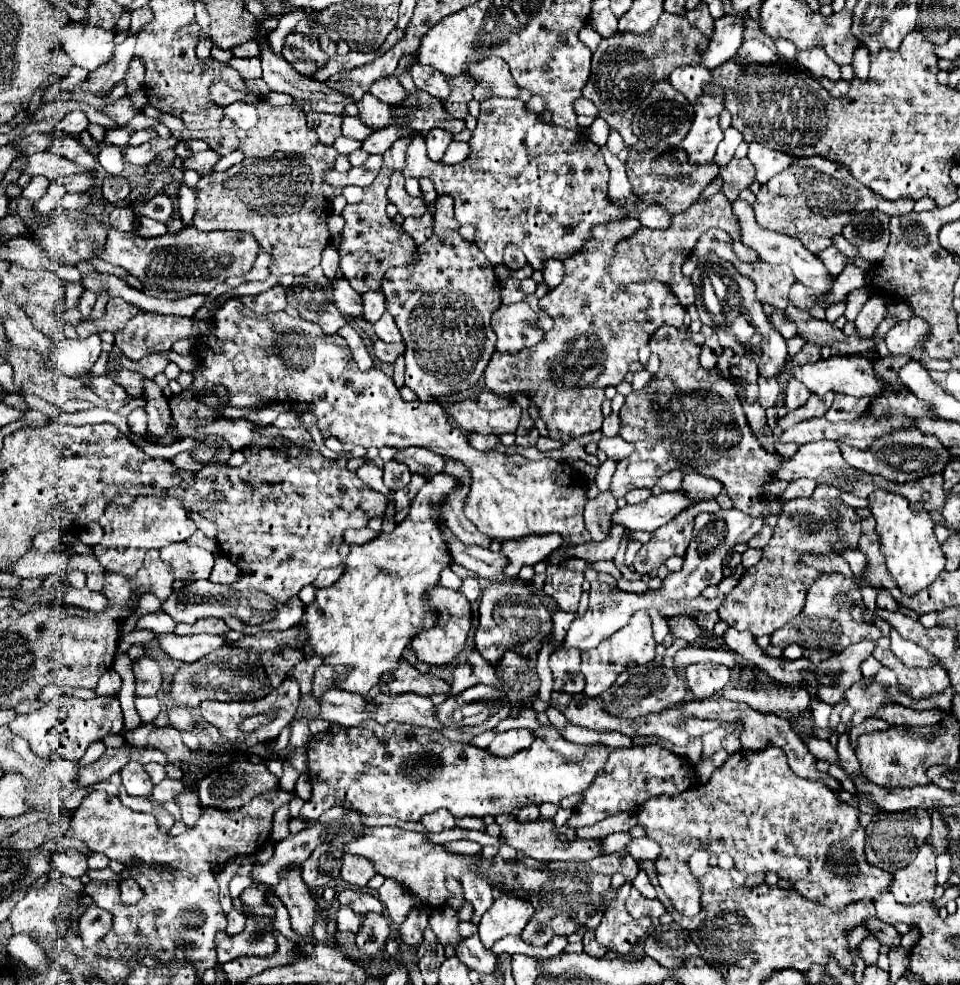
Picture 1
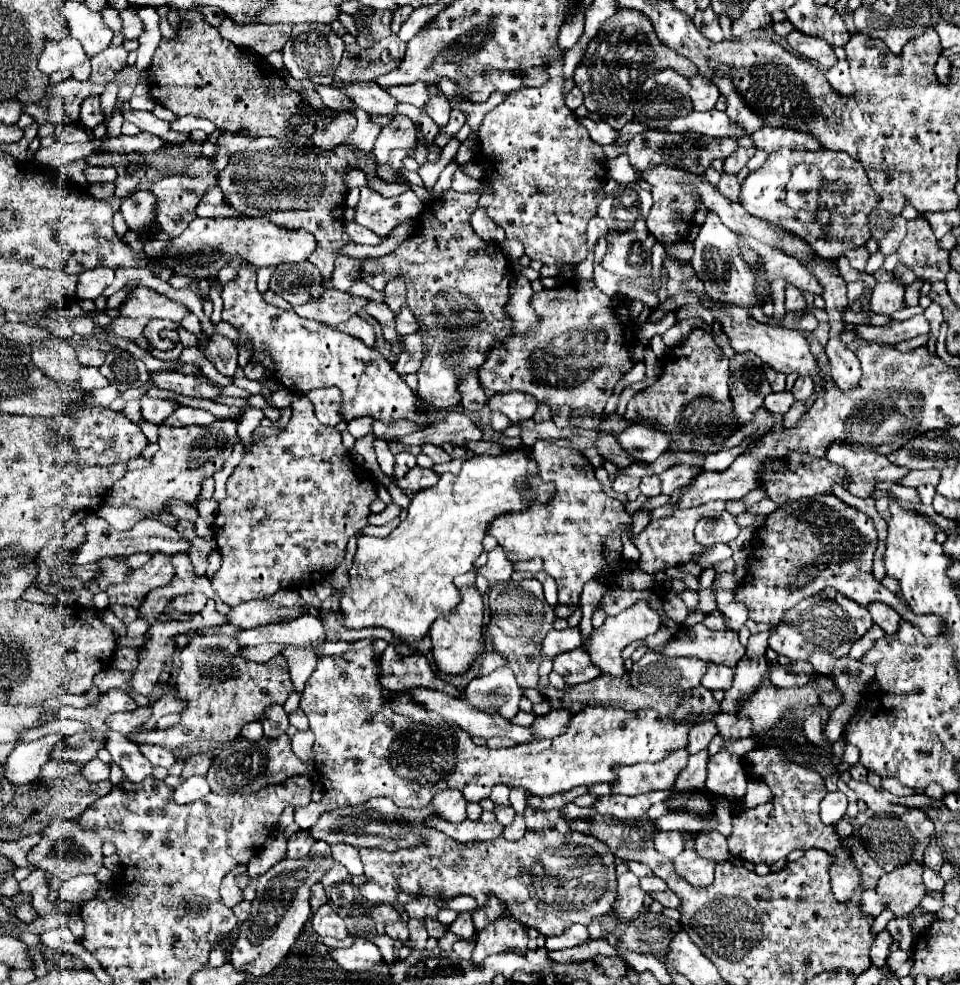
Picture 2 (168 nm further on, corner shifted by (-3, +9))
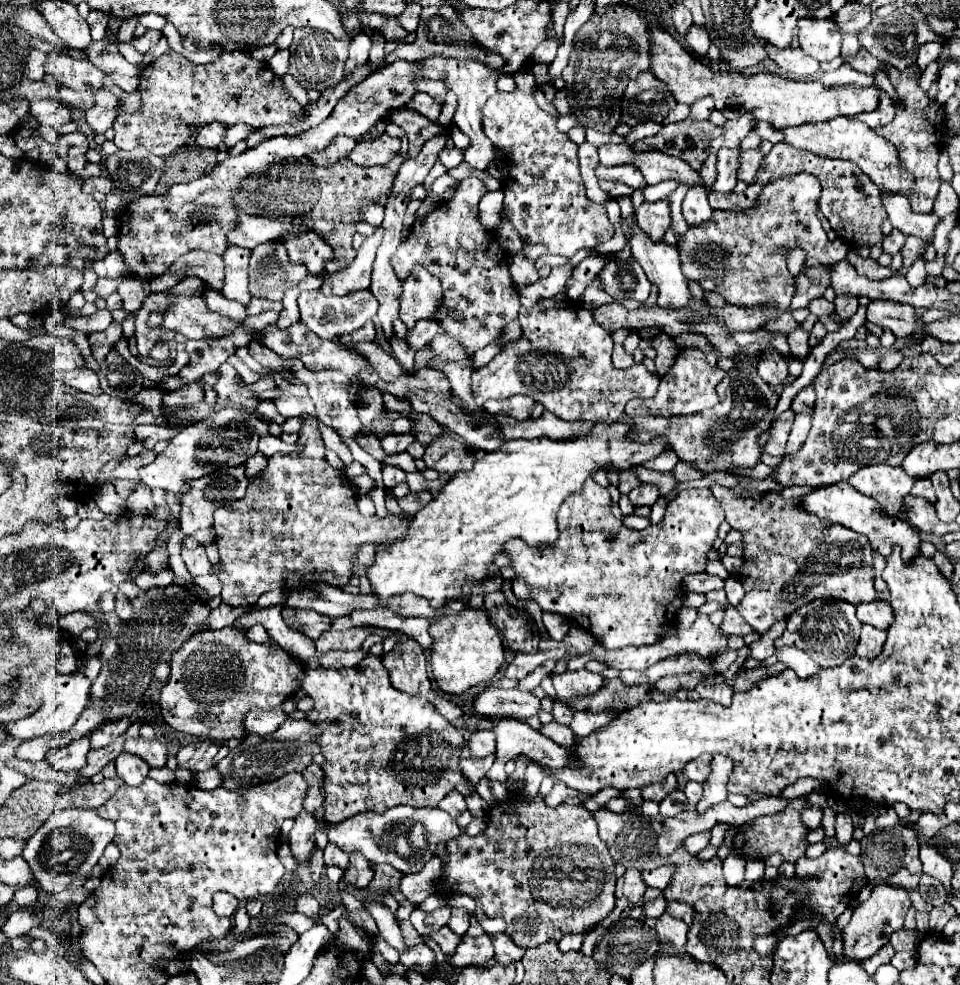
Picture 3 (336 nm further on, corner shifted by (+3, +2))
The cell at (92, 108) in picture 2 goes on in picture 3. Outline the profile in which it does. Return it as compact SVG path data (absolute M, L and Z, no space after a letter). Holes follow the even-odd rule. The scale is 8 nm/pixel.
M102 87L94 93L94 107L86 111L86 121L96 133L104 133L108 127L112 127L118 115L116 109L118 109L118 97Z

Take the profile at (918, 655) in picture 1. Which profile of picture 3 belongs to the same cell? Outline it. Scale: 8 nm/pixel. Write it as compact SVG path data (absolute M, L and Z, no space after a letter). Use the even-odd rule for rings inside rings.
M874 599L872 603L858 607L858 619L876 629L888 629L888 625L892 623L892 607L884 599Z

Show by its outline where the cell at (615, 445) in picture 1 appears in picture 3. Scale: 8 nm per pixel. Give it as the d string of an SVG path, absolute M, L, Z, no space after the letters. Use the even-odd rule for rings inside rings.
M666 449L664 453L660 453L660 457L656 457L656 471L672 471L678 463L678 455L672 449Z

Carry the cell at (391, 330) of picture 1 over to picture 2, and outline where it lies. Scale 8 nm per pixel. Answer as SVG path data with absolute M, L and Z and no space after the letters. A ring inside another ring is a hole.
M400 308L400 312L396 314L396 332L400 336L404 336L404 334L414 332L416 328L418 328L418 324L416 324L416 318L412 316L412 312L408 312L408 308Z

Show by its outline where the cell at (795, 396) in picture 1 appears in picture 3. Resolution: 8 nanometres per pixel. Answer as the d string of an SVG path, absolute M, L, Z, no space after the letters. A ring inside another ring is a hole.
M808 385L792 399L792 411L794 413L812 413L814 411L814 401L816 401L814 387Z

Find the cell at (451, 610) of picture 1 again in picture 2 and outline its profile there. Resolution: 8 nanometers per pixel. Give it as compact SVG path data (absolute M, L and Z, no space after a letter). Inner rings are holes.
M474 586L462 588L462 602L457 611L450 615L442 615L434 621L434 626L430 626L430 640L432 640L432 656L440 672L444 674L466 674L474 660L484 652L484 638L482 638L482 616L484 616L484 606L482 606L482 596L478 598L478 590Z

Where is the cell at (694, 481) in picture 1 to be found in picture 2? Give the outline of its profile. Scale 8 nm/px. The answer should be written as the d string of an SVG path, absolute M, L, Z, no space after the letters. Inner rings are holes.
M744 440L738 448L732 448L732 450L720 450L716 454L706 454L702 468L704 470L726 470L726 466L730 466L730 462L734 462L734 458L746 448L746 444L748 444L748 440Z

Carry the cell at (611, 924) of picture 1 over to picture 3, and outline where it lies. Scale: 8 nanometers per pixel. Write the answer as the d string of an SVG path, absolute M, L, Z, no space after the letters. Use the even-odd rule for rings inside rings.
M626 869L626 873L616 881L616 897L626 897L632 905L640 903L646 891L646 883L642 881L642 871Z

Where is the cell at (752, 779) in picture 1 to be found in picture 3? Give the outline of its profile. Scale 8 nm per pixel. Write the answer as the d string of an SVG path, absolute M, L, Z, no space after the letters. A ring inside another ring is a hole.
M786 809L784 813L776 816L762 816L757 820L763 829L738 829L738 835L734 839L736 853L740 853L744 857L754 857L754 859L766 859L772 853L780 853L784 857L784 861L790 861L790 863L798 861L804 855L804 851L808 847L808 843L806 843L808 829L802 825L798 811L792 813L792 809Z

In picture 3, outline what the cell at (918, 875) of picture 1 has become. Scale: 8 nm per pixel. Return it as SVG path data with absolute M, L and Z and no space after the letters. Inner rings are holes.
M888 885L872 889L870 897L852 911L850 923L842 929L846 961L862 961L866 957L872 957L880 947L884 947L890 941L890 935L894 931L902 929L904 917L910 907L912 907L912 901L908 897L908 891L904 891L904 889L888 887Z

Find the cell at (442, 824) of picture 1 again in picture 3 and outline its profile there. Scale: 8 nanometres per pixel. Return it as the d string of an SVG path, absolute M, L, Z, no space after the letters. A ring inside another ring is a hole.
M450 791L450 793L440 801L438 807L444 809L446 813L450 813L454 819L458 819L458 817L466 811L466 801L464 801L464 797L462 797L460 793Z

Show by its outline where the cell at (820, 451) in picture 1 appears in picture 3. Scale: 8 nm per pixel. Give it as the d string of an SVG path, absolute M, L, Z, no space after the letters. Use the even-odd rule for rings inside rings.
M874 465L860 469L860 473L850 477L850 483L864 495L880 501L886 513L898 513L902 499L912 491L916 477L908 475L902 467Z

